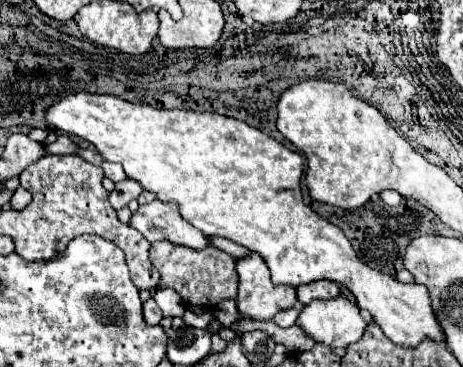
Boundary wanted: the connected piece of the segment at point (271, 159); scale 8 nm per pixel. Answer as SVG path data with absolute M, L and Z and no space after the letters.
M74 93L64 97L48 109L46 119L52 127L90 141L106 161L120 163L130 179L138 181L146 191L156 193L160 201L176 201L184 219L188 219L204 235L226 237L250 251L256 251L268 263L272 271L272 283L288 285L294 289L302 283L312 283L318 279L346 283L356 297L356 305L370 311L372 319L382 327L384 335L392 343L402 347L416 347L426 337L438 343L444 341L426 287L418 283L404 285L398 279L364 265L356 257L344 231L322 219L302 201L300 177L306 159L298 151L284 147L280 141L268 137L266 133L246 125L240 119L218 113L154 109L150 105L130 103L114 95L92 93Z

